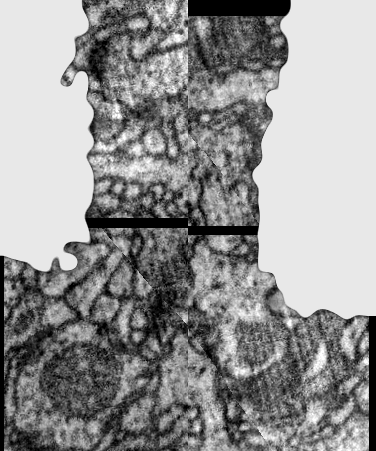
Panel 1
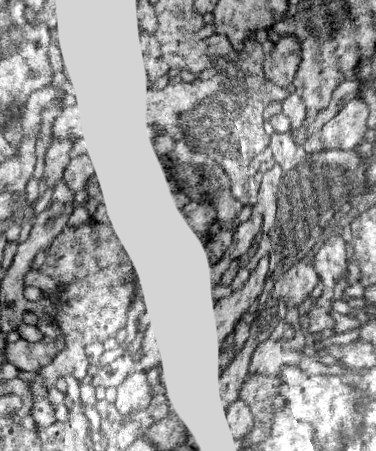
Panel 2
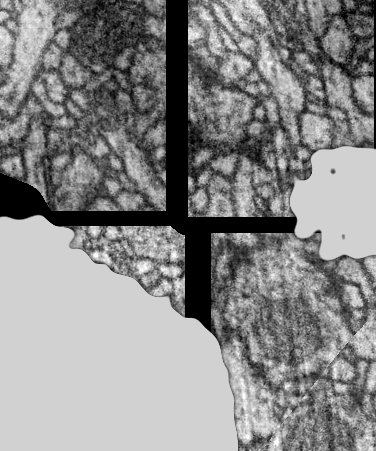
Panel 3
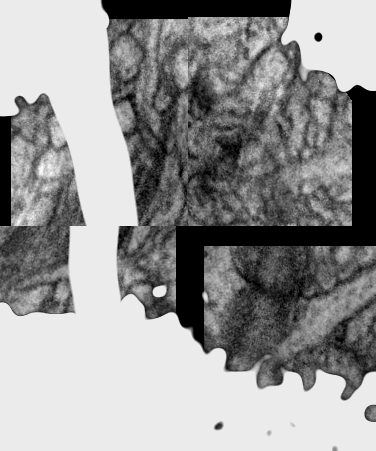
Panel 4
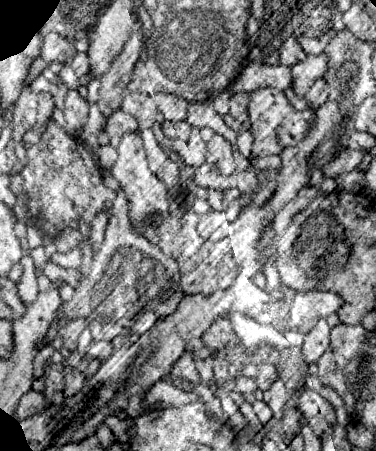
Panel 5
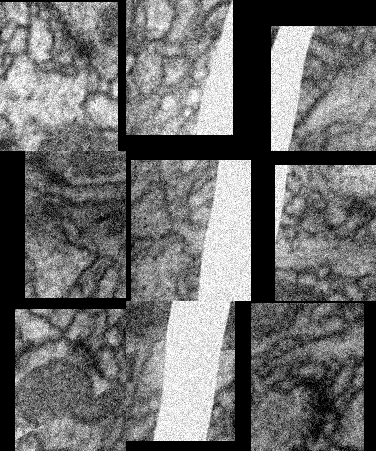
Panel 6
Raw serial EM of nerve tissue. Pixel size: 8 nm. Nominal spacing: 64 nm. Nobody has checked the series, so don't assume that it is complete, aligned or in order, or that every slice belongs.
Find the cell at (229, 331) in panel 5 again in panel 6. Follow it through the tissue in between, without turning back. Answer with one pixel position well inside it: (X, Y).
(202, 216)

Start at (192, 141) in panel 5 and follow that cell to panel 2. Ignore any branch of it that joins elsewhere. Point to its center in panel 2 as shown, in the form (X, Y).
(280, 123)

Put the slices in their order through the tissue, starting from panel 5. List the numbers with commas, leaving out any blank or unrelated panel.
5, 6, 1, 4, 3, 2

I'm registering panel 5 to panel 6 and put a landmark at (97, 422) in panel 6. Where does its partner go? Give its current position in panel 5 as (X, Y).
(161, 21)

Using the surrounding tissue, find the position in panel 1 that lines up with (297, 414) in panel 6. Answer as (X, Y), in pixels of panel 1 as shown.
(233, 150)

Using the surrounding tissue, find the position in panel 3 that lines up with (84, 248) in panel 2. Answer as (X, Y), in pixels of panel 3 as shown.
(142, 91)

